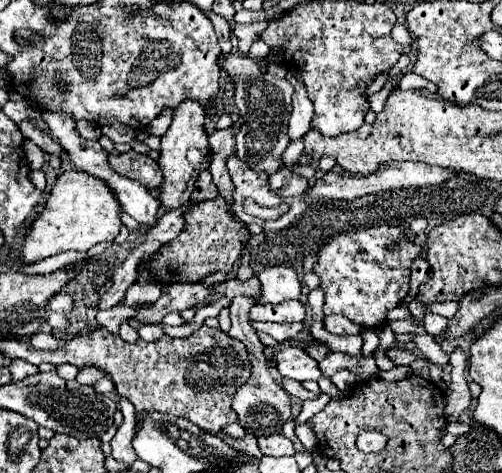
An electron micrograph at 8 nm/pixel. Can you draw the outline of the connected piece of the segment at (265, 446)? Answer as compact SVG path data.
M268 435L268 437L260 437L258 445L262 449L264 455L274 455L274 457L282 457L282 455L294 455L294 443L284 437L284 435Z

